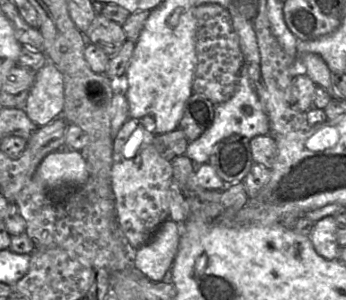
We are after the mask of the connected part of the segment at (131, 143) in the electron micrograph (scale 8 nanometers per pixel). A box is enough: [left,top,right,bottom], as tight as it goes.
[111,118,173,249]

